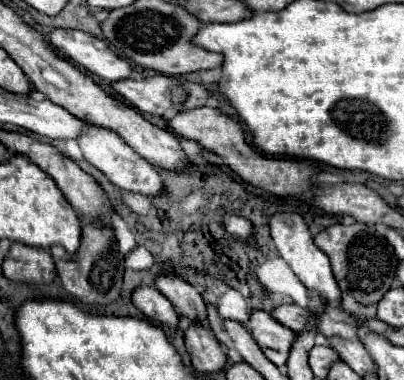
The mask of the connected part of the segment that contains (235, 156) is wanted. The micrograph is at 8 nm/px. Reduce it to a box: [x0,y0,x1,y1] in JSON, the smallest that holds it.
[166,107,316,199]

